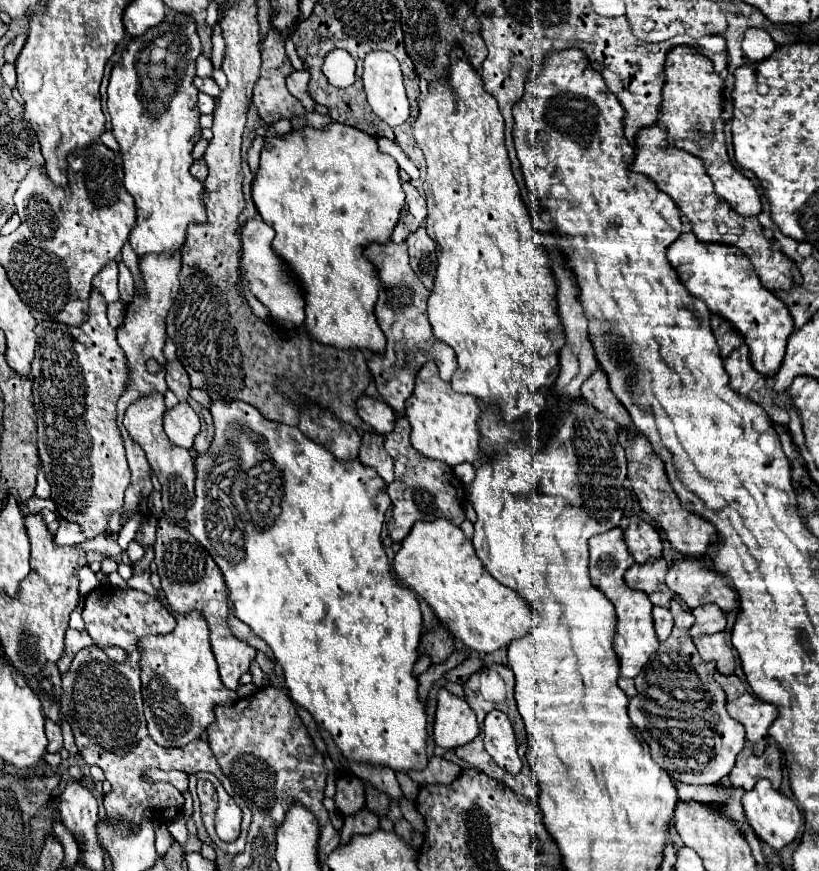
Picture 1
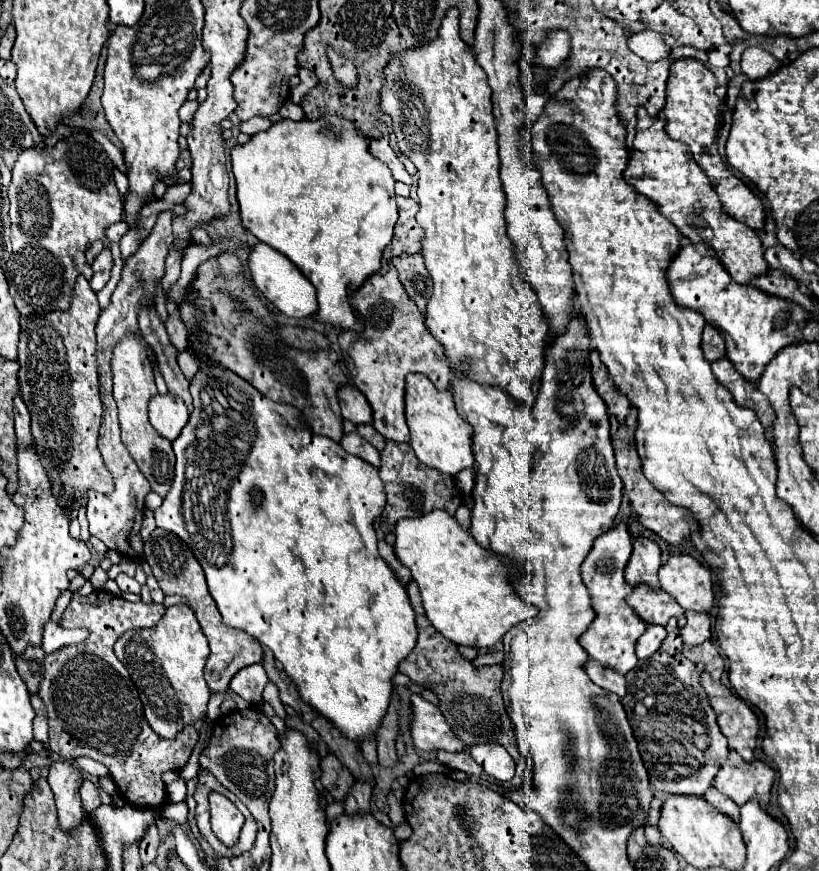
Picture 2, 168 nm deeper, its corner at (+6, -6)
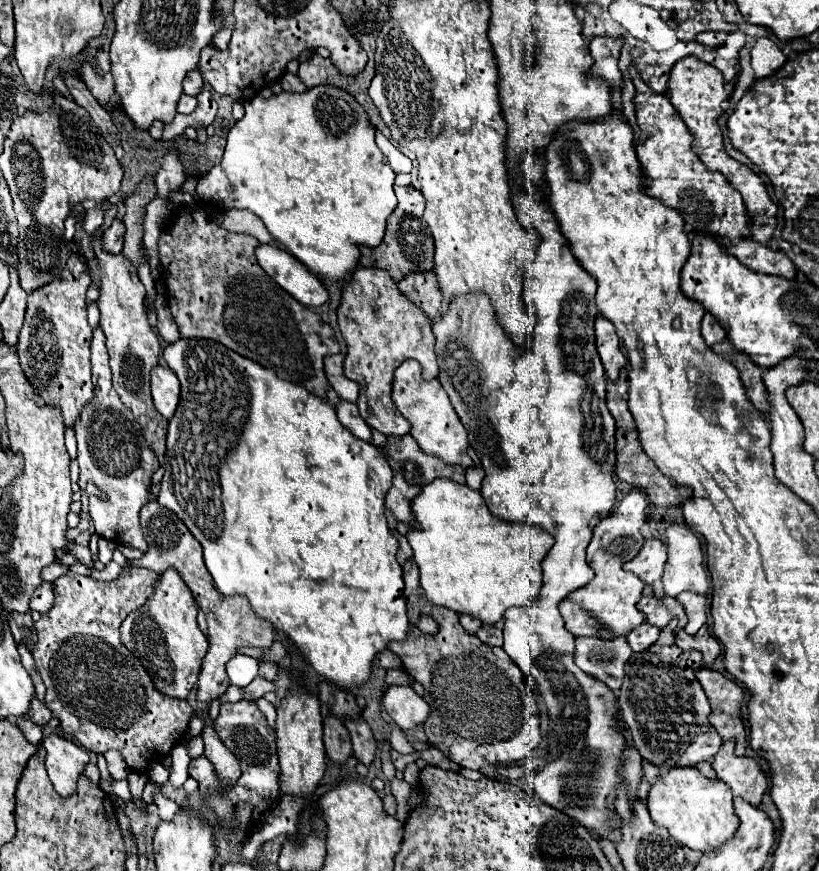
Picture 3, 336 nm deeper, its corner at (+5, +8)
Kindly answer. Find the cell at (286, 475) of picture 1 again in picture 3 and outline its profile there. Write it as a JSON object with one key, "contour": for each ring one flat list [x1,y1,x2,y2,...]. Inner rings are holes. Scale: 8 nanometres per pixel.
{"contour":[[180,339,174,345,168,345,164,349,164,359,168,367,178,375,182,393,180,403,170,419,168,429,168,449,166,449,166,471,162,477,162,489,158,493,158,503,170,511,174,511,184,525,190,529,190,533,198,539,198,543,204,549,204,563,216,583,216,589,226,595,244,595,252,611,274,625,276,633,286,635,290,647,294,647,306,663,312,665,312,669,332,681,336,687,350,691,354,687,362,687,370,681,372,665,376,653,386,649,390,641,402,641,408,635,408,615,406,615,406,599,404,599,404,579,402,579,402,567,396,561,398,541,388,529,386,517,384,517,384,497,388,489,392,487,392,469,388,461,376,451,372,443,366,443,358,437,354,437,350,431,346,431,344,425,336,419,336,411,330,407,328,399,322,401,320,397,314,397,312,393,306,393,300,385,282,381,276,377,274,371,240,357,238,353,226,349,220,343,214,343,210,339]]}

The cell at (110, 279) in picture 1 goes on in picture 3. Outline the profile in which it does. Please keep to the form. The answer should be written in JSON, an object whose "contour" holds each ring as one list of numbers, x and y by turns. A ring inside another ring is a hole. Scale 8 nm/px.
{"contour":[[114,219,114,223,104,231,102,245,104,245,102,249,112,255,122,251,122,221,120,219]]}

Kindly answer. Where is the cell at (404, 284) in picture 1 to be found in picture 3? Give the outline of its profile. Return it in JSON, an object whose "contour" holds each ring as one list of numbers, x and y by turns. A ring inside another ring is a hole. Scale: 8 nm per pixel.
{"contour":[[358,267,352,281,344,285,342,303,338,307,338,325,348,345,344,373,360,385,360,415,370,427,382,431,386,437,406,435,410,431,410,423,392,401,392,379,394,371,406,359,416,359,422,365,424,379,438,377,440,367,434,353,436,341,432,319,400,293,390,273,376,267]]}

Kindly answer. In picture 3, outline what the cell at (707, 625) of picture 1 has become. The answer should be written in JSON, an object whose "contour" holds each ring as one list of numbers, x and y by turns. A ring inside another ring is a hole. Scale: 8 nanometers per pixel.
{"contour":[[686,591,686,593,680,593,676,599,684,605,688,615,688,625,684,627,684,631,694,635,706,623,706,597]]}

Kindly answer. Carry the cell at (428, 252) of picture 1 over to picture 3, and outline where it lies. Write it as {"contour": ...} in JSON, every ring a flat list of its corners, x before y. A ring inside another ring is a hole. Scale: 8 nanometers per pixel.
{"contour":[[410,271,404,275,404,279,398,283,398,289,410,297,418,307,422,307,428,317,434,319,434,315,440,311,442,305,442,293,438,293,438,283,432,271]]}

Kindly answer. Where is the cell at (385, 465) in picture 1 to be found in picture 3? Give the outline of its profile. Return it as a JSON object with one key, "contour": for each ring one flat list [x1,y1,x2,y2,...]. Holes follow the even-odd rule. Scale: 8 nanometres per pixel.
{"contour":[[340,401,338,407,336,407,336,413,338,413,338,421,350,429,358,439,362,441,372,441,372,433,370,433,370,427,368,423,362,419,358,407,354,403,348,403,348,401]]}

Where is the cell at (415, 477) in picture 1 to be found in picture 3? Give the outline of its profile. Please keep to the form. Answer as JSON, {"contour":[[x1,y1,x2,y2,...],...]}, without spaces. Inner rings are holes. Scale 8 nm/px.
{"contour":[[402,435,402,437,388,437,384,447,378,447,378,451,384,455,384,459,390,463,392,471,394,471,394,483,392,487,398,489,402,493,402,497,406,499,414,499,424,485,428,485,430,481,444,477,456,483,464,483,464,469,456,467,456,465,448,465,438,457,430,457,426,453,422,453,422,449,418,447,418,443,412,439,412,435]]}

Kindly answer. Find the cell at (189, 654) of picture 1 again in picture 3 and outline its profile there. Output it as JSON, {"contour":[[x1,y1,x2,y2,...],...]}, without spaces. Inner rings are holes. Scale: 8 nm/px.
{"contour":[[170,569,160,577,148,605,130,613,120,625,122,643,144,665,152,683,162,695,186,699,198,681,202,657,208,653,208,639,196,623,196,613,198,611,190,589,182,577]]}

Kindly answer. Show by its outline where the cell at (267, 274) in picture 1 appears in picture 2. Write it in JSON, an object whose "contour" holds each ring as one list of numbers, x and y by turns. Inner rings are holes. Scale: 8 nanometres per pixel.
{"contour":[[257,243,249,251,249,269,251,269,251,279,253,285,257,287,259,293,267,297,271,305,275,305,277,311,281,311,287,317,309,317,315,315,317,311,317,301,315,301,315,287,301,275,301,271,279,251,265,243]]}

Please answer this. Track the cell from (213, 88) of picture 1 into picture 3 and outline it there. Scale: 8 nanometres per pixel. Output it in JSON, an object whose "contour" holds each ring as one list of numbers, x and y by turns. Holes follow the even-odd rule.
{"contour":[[194,69,194,71,190,71,190,73,186,75,186,79,184,79,184,93,188,93,188,95,198,95,198,91,202,89,202,85,204,85,202,75,200,75,198,69]]}

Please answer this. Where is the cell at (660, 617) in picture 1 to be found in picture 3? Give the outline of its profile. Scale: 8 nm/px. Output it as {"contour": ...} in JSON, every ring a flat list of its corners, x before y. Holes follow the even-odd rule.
{"contour":[[642,623,640,627,636,627,636,629,626,637,626,641,628,641,628,645,632,647,632,651,638,653,638,651,648,649,652,643,656,643,658,635,660,635,660,629,658,629,658,627,650,625,650,623]]}

